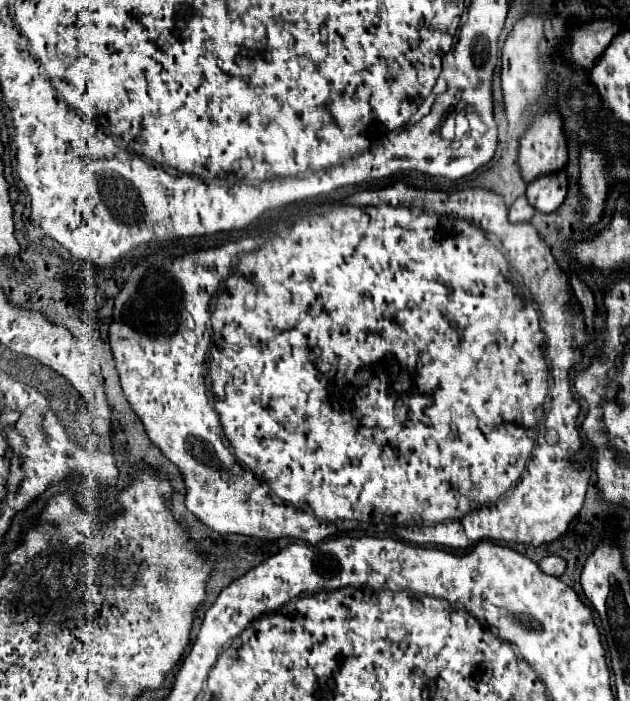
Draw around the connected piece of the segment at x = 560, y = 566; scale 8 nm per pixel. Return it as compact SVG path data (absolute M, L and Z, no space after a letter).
M549 555L549 557L543 557L539 561L539 567L543 573L547 575L553 575L553 577L561 577L561 573L565 571L565 561L557 555Z

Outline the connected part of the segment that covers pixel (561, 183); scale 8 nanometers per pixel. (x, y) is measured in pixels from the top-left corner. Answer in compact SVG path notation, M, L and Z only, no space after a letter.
M565 171L555 173L555 177L539 177L539 181L527 185L527 201L541 213L553 213L565 199L567 175Z

